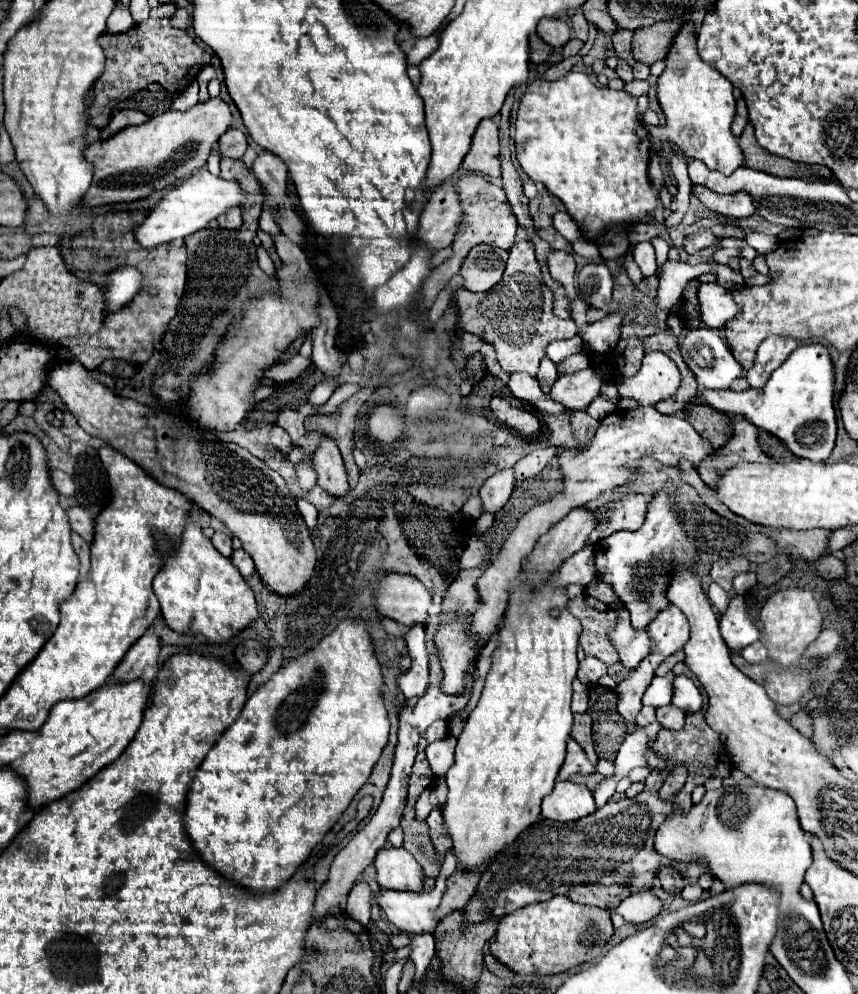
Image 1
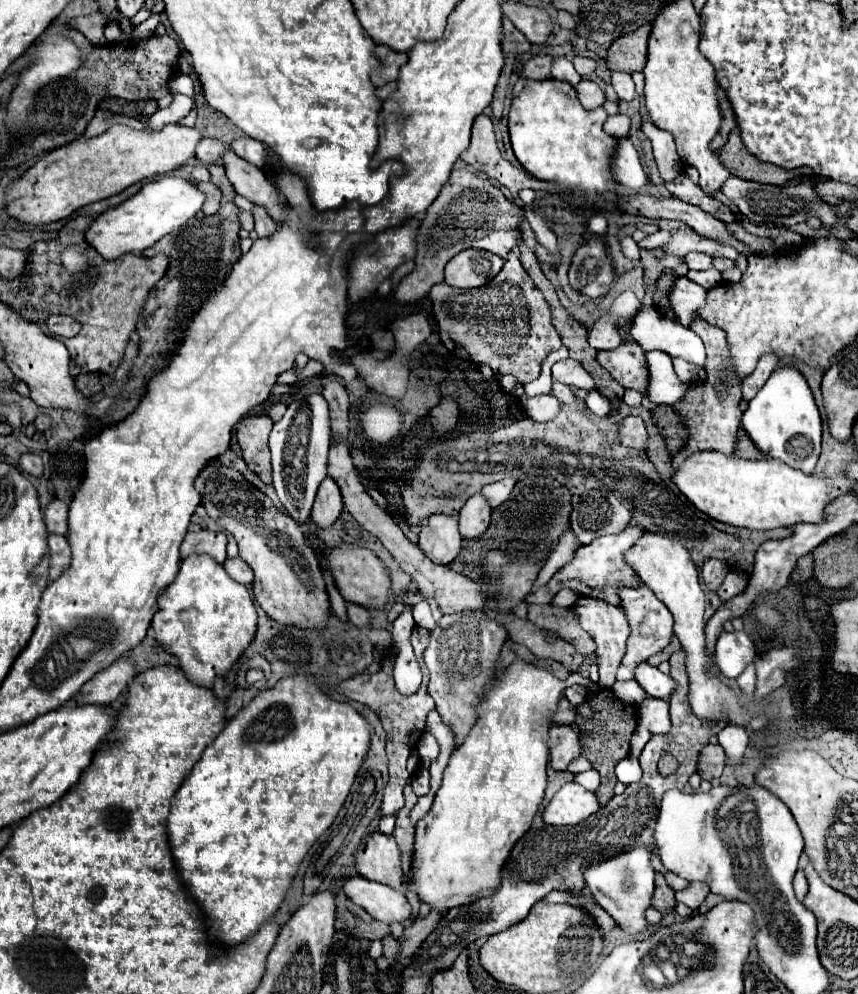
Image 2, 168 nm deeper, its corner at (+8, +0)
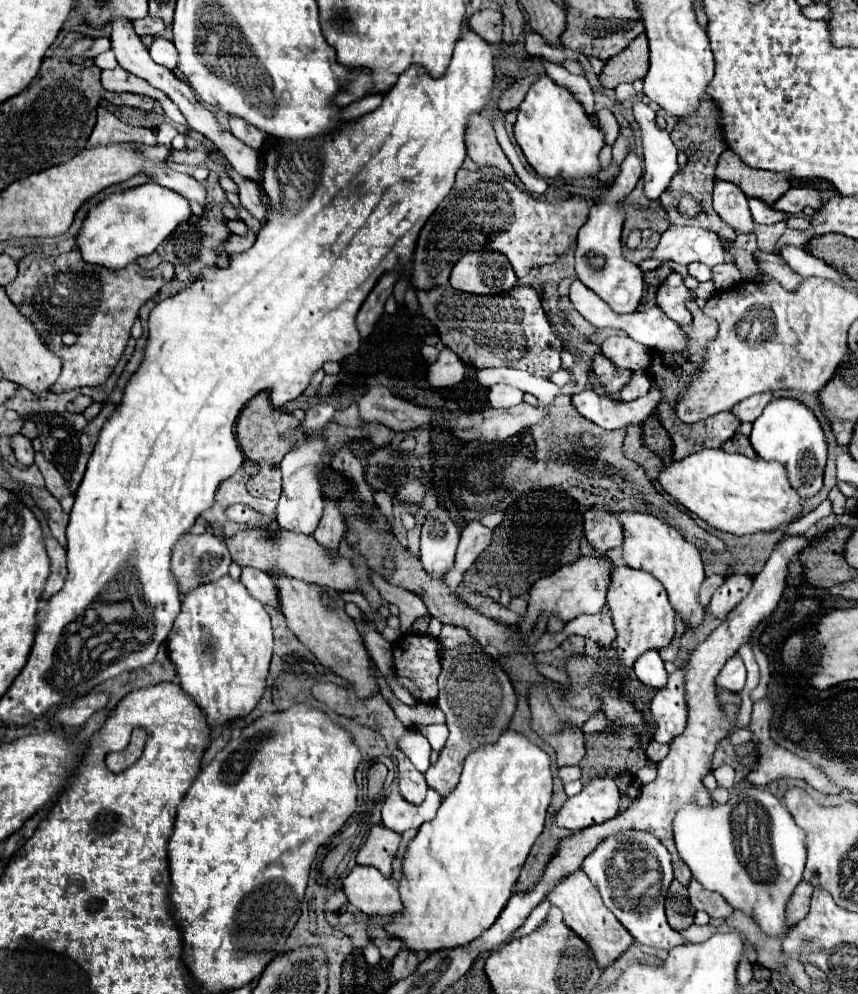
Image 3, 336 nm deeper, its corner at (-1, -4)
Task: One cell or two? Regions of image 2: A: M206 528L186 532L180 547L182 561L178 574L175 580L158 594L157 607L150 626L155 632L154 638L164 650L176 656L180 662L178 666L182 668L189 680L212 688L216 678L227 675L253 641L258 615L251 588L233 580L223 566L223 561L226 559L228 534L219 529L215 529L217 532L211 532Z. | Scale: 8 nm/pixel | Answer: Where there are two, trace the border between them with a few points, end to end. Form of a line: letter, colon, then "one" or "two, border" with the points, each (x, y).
A: two, border (182, 559), (193, 552), (202, 552), (210, 555), (222, 565)

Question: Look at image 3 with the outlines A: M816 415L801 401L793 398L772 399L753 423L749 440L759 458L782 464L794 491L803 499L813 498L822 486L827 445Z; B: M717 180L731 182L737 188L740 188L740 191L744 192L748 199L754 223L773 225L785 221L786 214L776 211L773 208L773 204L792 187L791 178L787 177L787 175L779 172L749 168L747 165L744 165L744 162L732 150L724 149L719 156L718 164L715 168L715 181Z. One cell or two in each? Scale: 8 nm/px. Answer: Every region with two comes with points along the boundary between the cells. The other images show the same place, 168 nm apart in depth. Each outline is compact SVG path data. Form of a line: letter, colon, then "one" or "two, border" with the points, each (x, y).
A: one
B: two, border (747, 198), (756, 197), (772, 205)

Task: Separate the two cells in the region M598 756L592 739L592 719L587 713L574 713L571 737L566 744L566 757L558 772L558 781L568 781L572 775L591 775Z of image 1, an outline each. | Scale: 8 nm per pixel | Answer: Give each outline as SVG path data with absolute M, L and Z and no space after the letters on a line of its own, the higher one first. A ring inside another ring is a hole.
M574 713L574 721L571 729L571 737L583 748L587 758L594 765L598 756L592 739L592 719L587 713Z
M569 737L566 744L566 757L558 772L558 781L568 781L572 775L591 775L594 764L589 761L583 748L574 738Z

